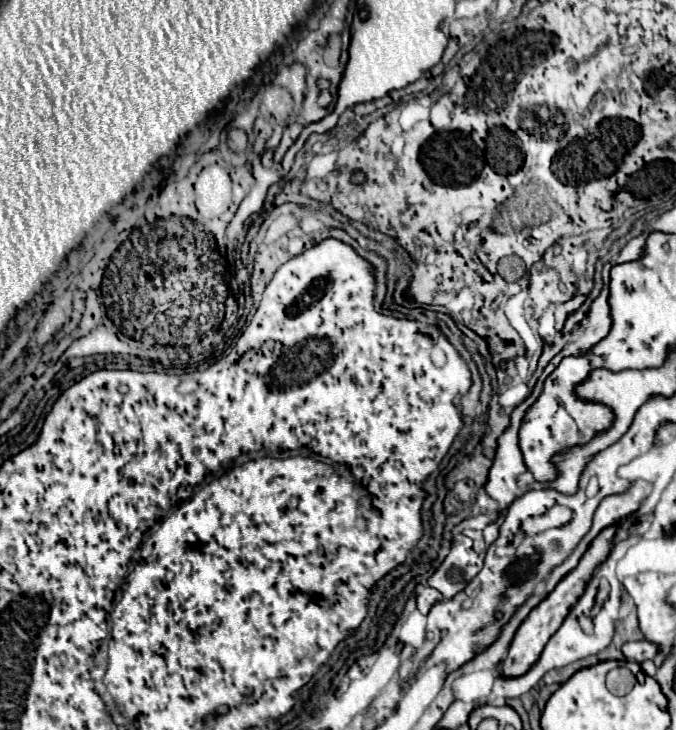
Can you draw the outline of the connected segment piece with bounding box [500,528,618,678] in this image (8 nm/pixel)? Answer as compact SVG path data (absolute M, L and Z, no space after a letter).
M606 528L606 532L600 532L600 534L596 536L594 544L590 544L590 552L586 552L586 556L580 560L578 568L574 568L574 572L570 572L570 576L566 576L566 580L562 580L562 584L558 584L556 590L554 590L540 606L536 606L536 608L528 614L528 618L520 624L520 628L518 628L518 632L516 632L516 636L514 636L514 640L512 640L512 644L510 644L510 648L508 648L508 656L506 656L506 658L502 660L502 664L500 664L502 676L506 676L506 678L520 678L520 676L524 676L524 674L532 668L532 664L538 662L538 658L540 658L540 654L542 654L542 650L544 650L544 646L546 646L546 642L548 642L548 640L552 638L552 634L560 628L560 624L562 624L564 618L568 616L570 608L572 608L572 606L576 604L576 600L582 596L582 592L584 592L584 588L586 588L586 584L588 584L592 572L606 560L608 552L610 552L610 548L612 548L612 538L614 538L616 530L618 530L618 528Z

